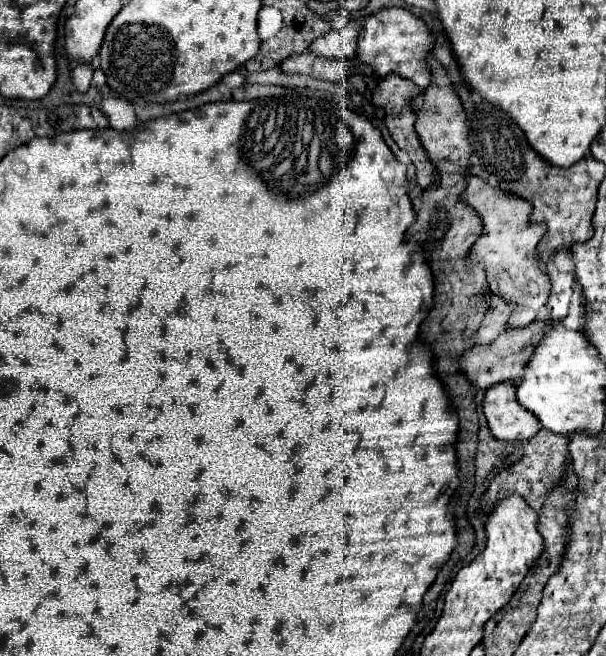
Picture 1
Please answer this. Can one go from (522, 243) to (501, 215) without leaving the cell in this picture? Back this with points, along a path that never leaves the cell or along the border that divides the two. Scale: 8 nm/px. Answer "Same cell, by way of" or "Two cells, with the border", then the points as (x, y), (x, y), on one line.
Same cell, by way of (513, 224)

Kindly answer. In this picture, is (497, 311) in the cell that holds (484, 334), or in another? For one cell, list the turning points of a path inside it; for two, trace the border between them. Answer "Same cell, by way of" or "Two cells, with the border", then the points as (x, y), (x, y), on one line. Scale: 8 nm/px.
Same cell, by way of (492, 323)

